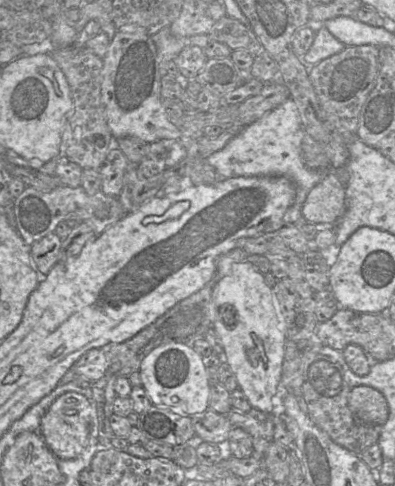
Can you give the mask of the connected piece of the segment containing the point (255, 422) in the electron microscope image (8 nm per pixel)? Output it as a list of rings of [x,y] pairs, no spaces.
[[[255,408],[246,413],[232,409],[226,417],[233,427],[239,427],[251,435],[254,447],[253,455],[261,460],[263,467],[266,450],[273,441],[274,414]]]

